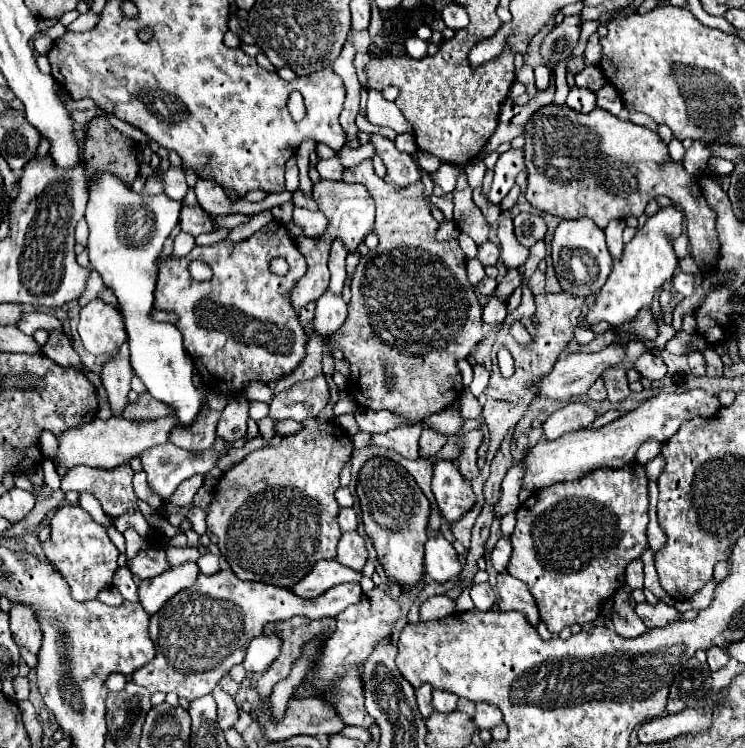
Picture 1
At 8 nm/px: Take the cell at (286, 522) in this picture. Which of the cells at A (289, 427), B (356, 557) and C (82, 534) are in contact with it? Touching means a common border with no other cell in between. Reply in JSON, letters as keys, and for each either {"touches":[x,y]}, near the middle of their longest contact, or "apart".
{"A":{"touches":[295,431]},"B":{"touches":[336,546]},"C":"apart"}

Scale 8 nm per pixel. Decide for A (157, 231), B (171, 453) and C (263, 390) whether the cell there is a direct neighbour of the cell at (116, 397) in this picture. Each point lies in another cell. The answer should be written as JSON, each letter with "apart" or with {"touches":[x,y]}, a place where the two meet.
{"A":{"touches":[131,367]},"B":"apart","C":"apart"}

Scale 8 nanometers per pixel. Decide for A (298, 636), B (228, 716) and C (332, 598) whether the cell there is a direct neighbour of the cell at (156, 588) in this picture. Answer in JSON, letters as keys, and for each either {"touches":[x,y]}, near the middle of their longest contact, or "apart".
{"A":"apart","B":"apart","C":{"touches":[176,594]}}

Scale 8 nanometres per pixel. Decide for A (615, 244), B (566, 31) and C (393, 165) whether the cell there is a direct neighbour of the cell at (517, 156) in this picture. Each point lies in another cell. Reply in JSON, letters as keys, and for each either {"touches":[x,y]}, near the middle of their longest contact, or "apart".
{"A":"apart","B":"apart","C":"apart"}

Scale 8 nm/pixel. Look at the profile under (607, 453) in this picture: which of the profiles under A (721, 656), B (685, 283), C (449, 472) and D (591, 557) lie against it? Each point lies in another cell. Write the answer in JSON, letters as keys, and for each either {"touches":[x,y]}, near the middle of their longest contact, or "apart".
{"A":"apart","B":"apart","C":"apart","D":{"touches":[584,474]}}

